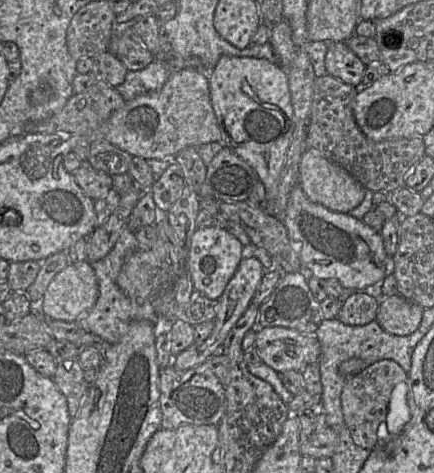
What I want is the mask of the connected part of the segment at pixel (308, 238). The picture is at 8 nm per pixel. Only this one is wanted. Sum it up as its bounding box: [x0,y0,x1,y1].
[284,184,391,289]

